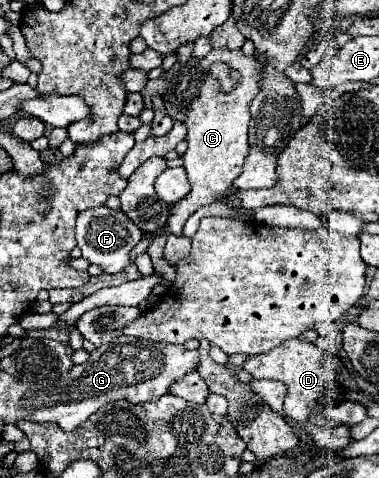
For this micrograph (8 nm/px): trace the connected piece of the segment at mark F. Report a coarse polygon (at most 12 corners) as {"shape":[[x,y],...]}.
{"shape":[[107,206],[79,214],[77,246],[117,274],[143,232]]}

